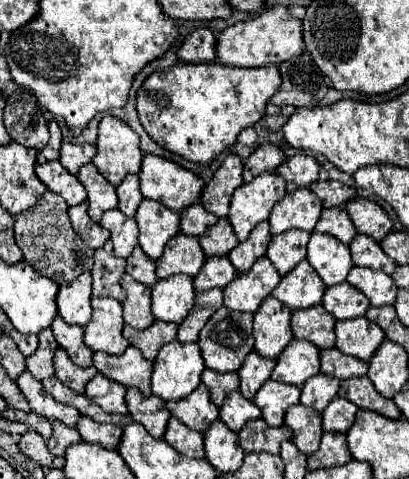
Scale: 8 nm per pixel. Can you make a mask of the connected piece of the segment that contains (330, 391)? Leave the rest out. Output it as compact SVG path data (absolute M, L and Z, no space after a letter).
M318 373L312 379L308 379L308 383L302 387L300 403L316 411L324 411L326 405L338 395L338 387L340 387L340 381L336 377Z

